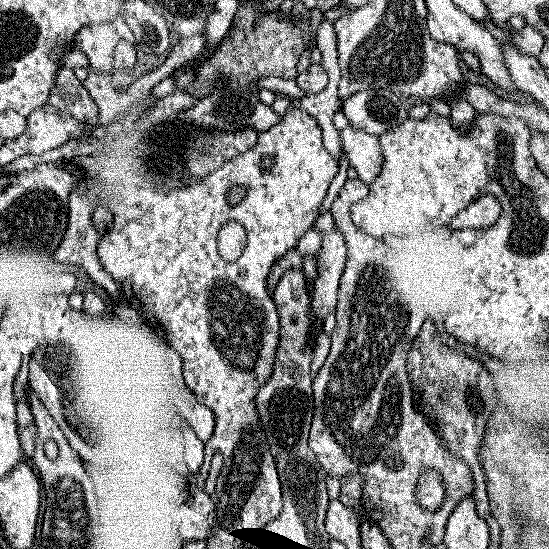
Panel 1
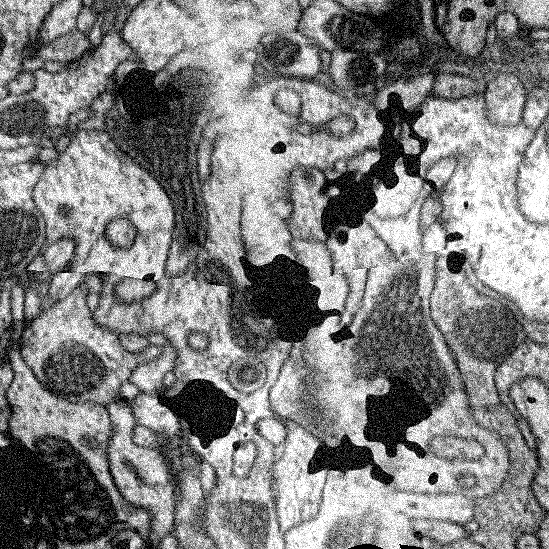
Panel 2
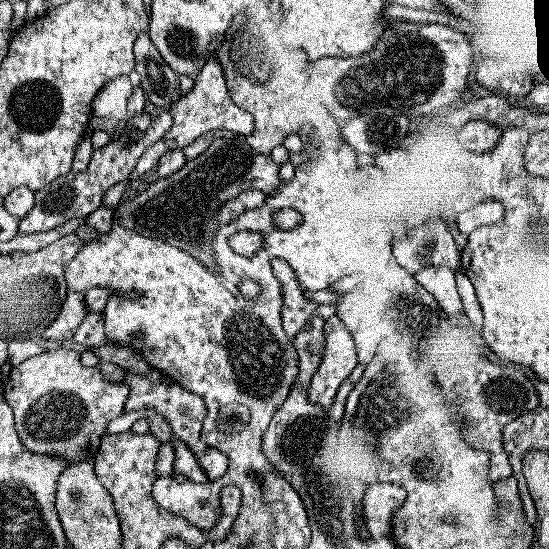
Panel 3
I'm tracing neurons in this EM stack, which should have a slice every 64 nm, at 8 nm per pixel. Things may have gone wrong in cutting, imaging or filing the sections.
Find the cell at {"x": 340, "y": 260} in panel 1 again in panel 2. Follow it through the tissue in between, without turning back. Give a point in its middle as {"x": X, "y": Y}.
{"x": 316, "y": 261}

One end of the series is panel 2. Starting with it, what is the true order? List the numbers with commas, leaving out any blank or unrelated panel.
2, 3, 1

